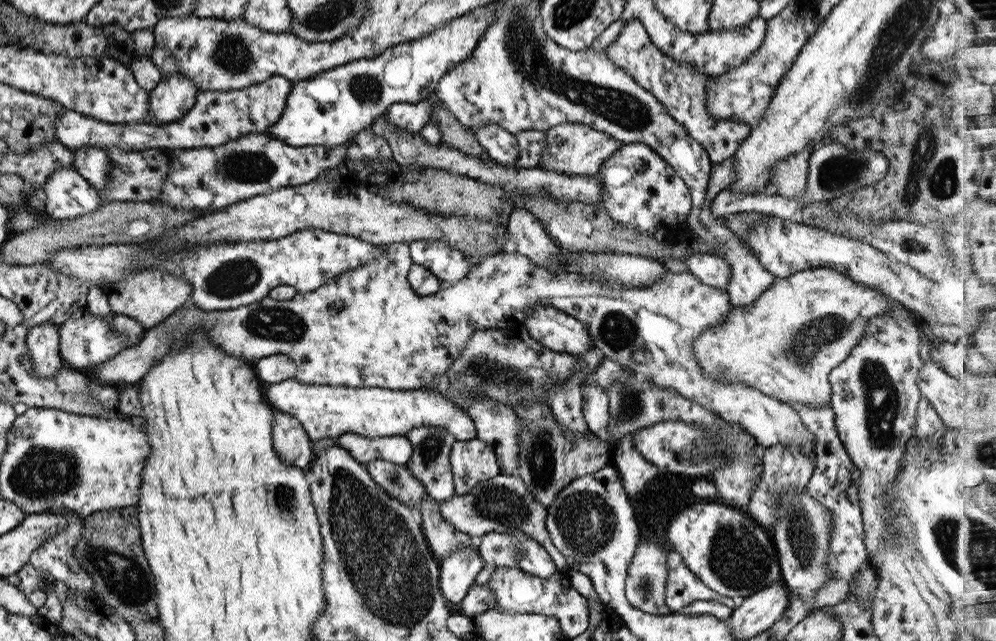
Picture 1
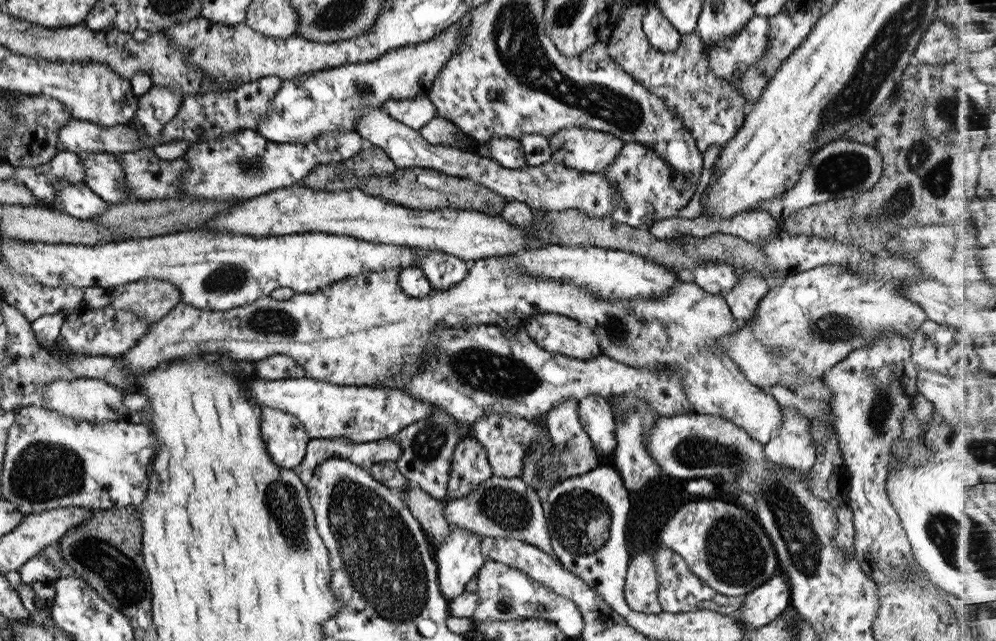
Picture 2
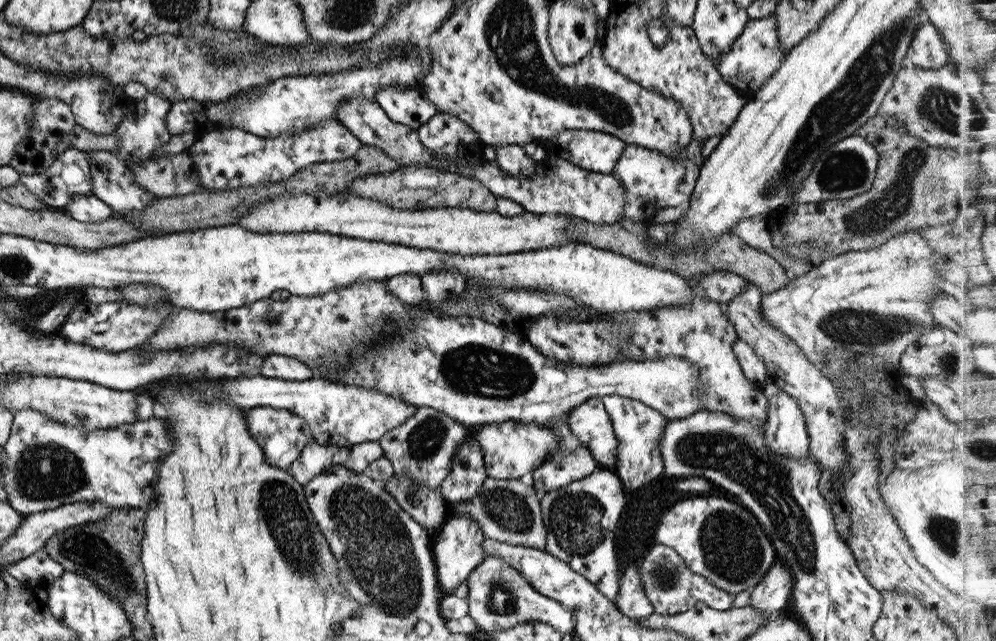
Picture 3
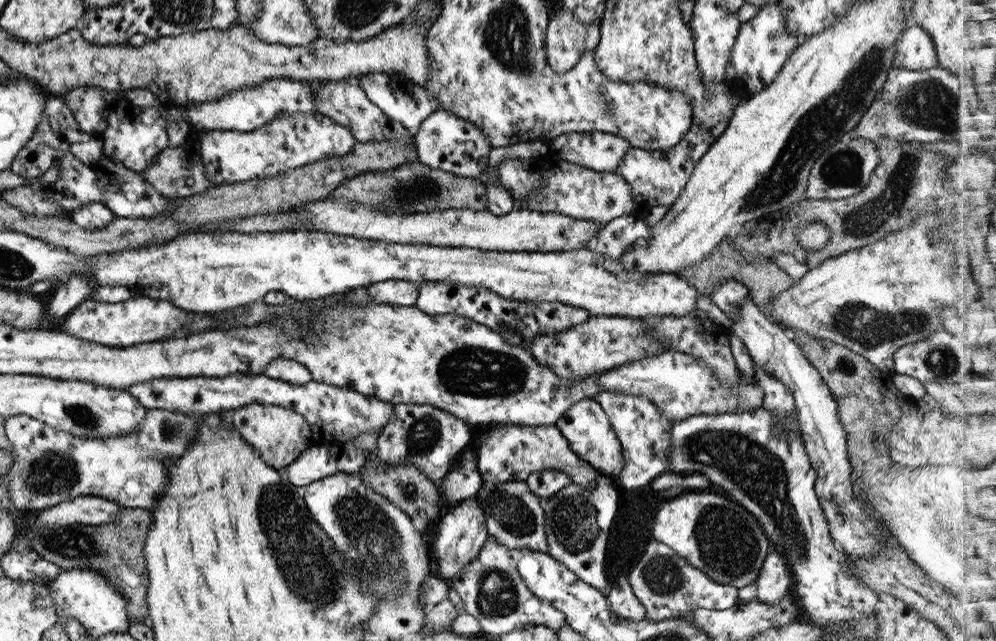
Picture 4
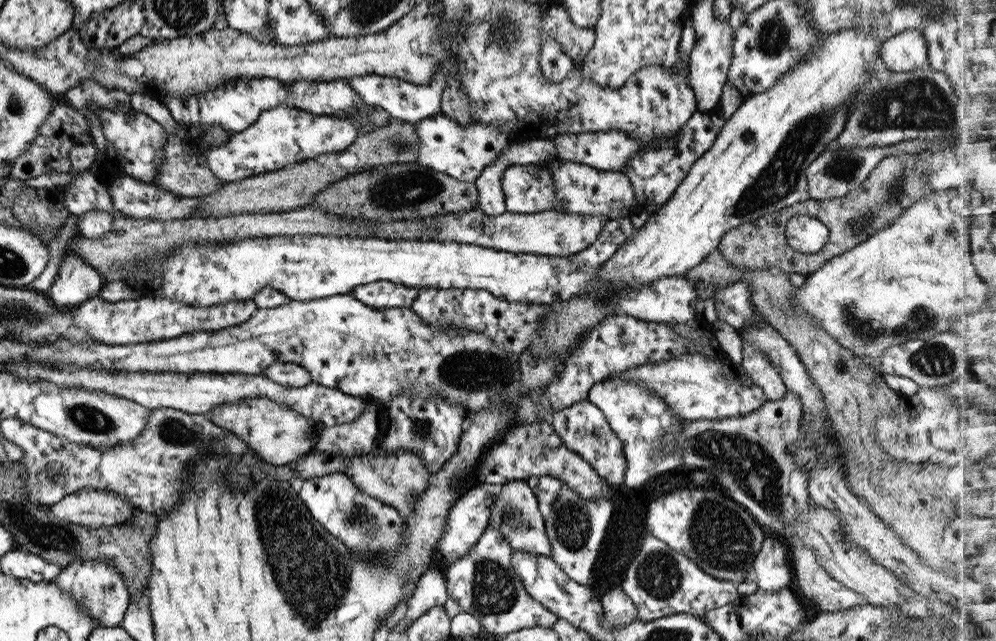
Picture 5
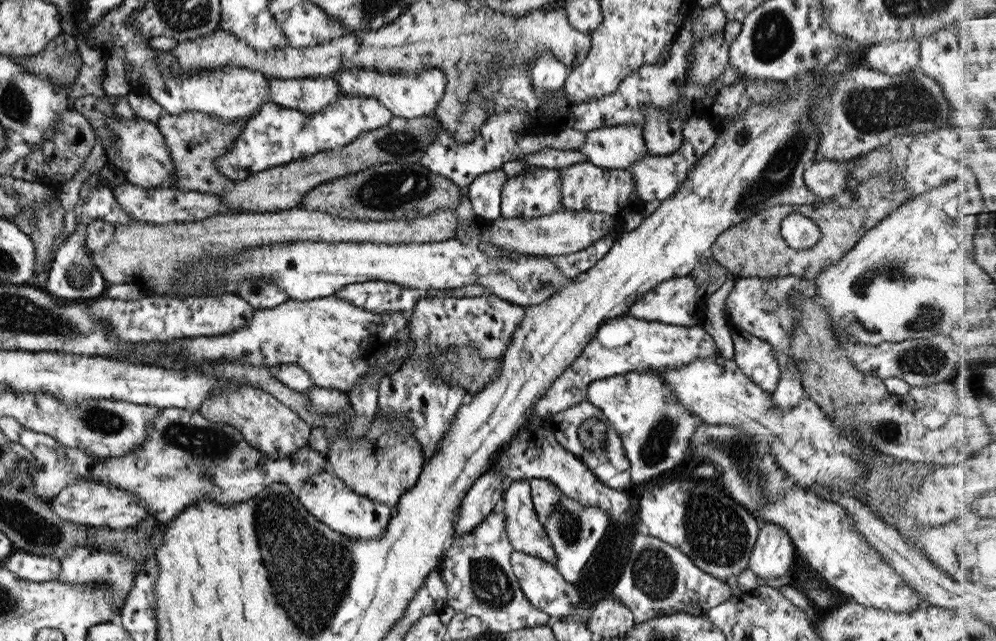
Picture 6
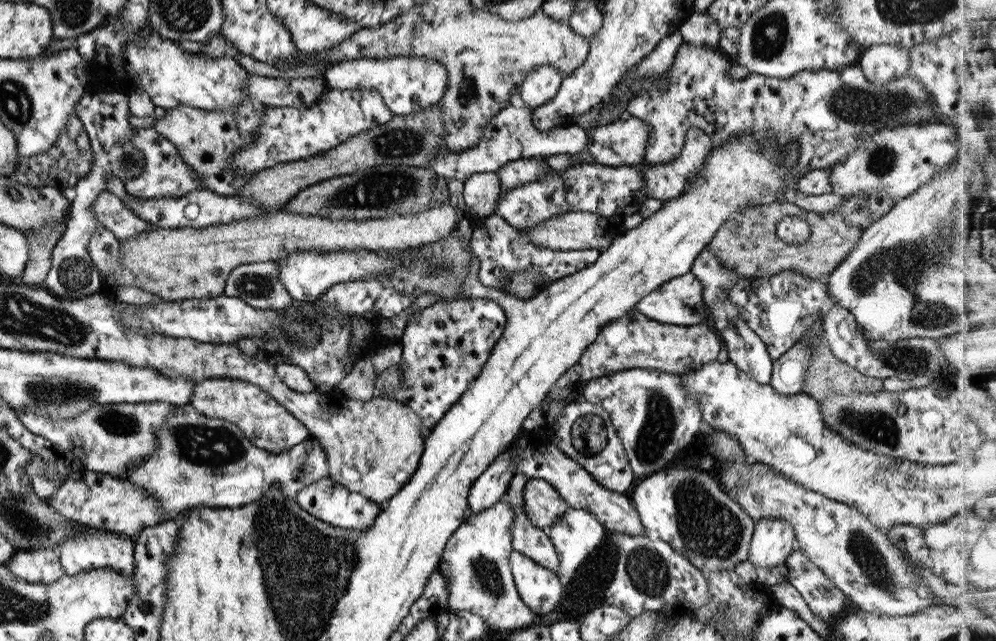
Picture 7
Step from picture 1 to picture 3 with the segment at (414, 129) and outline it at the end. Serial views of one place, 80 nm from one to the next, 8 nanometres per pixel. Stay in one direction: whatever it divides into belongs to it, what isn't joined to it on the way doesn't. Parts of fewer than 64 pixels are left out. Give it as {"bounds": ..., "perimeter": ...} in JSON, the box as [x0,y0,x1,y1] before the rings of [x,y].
{"bounds":[373,90,437,129],"perimeter":[[[375,90],[373,101],[386,111],[391,121],[401,122],[411,129],[419,129],[437,113],[435,106],[427,100],[423,92],[415,90],[410,96],[404,90]]]}

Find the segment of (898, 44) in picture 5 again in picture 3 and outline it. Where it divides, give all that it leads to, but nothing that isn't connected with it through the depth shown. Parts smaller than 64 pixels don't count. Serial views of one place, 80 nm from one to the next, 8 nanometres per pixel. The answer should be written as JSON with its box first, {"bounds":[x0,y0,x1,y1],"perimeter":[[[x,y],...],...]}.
{"bounds":[905,22,948,70],"perimeter":[[[930,22],[915,29],[905,51],[906,60],[925,70],[939,68],[948,62],[948,50],[941,35]]]}

